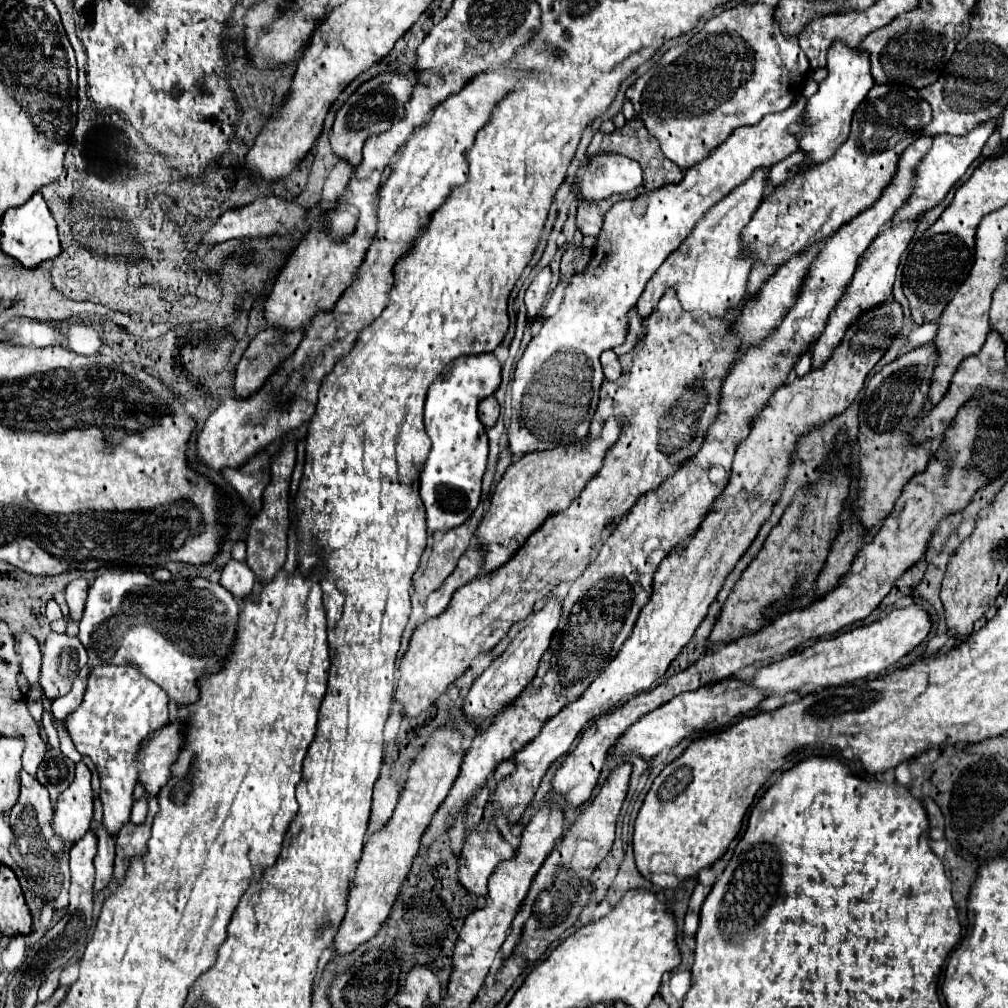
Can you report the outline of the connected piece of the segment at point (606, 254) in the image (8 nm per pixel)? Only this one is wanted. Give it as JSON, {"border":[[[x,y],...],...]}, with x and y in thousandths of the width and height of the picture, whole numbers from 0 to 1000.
{"border":[[[793,96],[787,102],[787,106],[775,112],[759,114],[759,118],[755,118],[755,122],[747,126],[733,126],[715,146],[711,146],[711,150],[707,150],[703,158],[699,158],[699,162],[693,162],[689,168],[684,168],[678,174],[676,182],[670,182],[670,184],[666,182],[656,188],[632,193],[626,199],[614,199],[600,211],[600,221],[596,225],[584,263],[576,271],[568,273],[561,289],[557,307],[553,309],[553,313],[543,314],[539,318],[535,330],[527,336],[519,354],[513,358],[511,374],[507,382],[507,390],[509,390],[507,404],[511,408],[503,424],[505,443],[511,453],[568,438],[568,436],[563,436],[563,432],[580,434],[584,430],[584,420],[588,416],[588,408],[592,406],[594,386],[598,380],[598,366],[594,360],[594,352],[620,338],[620,332],[624,326],[622,311],[632,303],[632,297],[638,291],[642,279],[664,255],[664,251],[668,251],[680,239],[684,229],[703,209],[703,205],[707,205],[707,201],[715,199],[723,189],[727,189],[731,184],[743,178],[749,168],[765,168],[767,164],[783,156],[787,150],[791,150],[791,138],[781,132],[781,126],[795,118],[799,110],[799,100],[801,100],[799,96]]]}

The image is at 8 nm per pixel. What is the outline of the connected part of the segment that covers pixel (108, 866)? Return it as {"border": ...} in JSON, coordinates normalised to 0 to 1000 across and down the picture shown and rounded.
{"border":[[[102,818],[94,820],[98,830],[98,842],[94,848],[94,878],[92,878],[92,890],[96,890],[100,884],[104,884],[112,872],[112,852],[114,852],[114,832],[108,830],[108,826],[102,822]]]}

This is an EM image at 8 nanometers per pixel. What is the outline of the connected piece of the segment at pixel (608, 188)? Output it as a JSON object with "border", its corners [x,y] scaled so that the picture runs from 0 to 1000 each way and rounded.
{"border":[[[592,154],[580,162],[572,191],[580,197],[602,197],[610,191],[624,191],[638,184],[634,162],[618,154]]]}

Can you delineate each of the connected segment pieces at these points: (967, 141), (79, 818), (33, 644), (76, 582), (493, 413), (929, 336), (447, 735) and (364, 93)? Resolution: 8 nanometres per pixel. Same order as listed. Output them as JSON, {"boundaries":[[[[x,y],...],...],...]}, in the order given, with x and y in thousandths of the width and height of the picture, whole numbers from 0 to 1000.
{"boundaries":[[[[973,122],[969,128],[961,130],[961,134],[955,136],[943,136],[943,134],[930,134],[926,136],[926,144],[920,150],[920,154],[914,158],[914,162],[908,166],[908,178],[906,178],[906,191],[898,199],[898,203],[886,213],[884,221],[894,221],[894,219],[910,219],[914,213],[918,213],[922,207],[932,203],[941,188],[955,176],[955,172],[961,168],[961,164],[973,154],[973,148],[981,134],[987,130],[987,122]]],[[[76,757],[74,775],[66,785],[59,789],[55,799],[53,822],[70,840],[80,832],[92,813],[92,783],[90,783],[90,763],[84,757]]],[[[23,628],[19,638],[17,638],[17,646],[21,650],[21,668],[29,674],[29,678],[39,678],[39,666],[41,666],[41,644],[35,632],[31,632],[29,628]]],[[[72,574],[66,580],[64,594],[68,600],[68,610],[72,614],[80,614],[82,604],[84,604],[84,596],[86,596],[86,586],[88,586],[88,578],[84,574]]],[[[487,392],[485,396],[479,396],[479,398],[475,400],[475,416],[477,416],[477,420],[485,426],[485,424],[491,422],[493,414],[495,414],[495,400],[493,400],[493,396]]],[[[920,320],[920,322],[908,324],[908,326],[900,332],[900,344],[902,344],[902,346],[906,346],[906,344],[914,344],[914,342],[924,340],[924,338],[926,338],[928,328],[930,328],[928,320]]],[[[445,719],[434,721],[430,729],[426,729],[426,733],[420,737],[416,749],[412,751],[406,763],[402,783],[396,791],[396,797],[388,813],[366,832],[352,858],[352,870],[346,876],[346,886],[342,894],[342,910],[336,916],[328,936],[334,947],[344,947],[352,943],[356,938],[364,936],[368,930],[376,926],[378,918],[386,910],[386,904],[398,884],[400,874],[408,864],[410,852],[416,846],[422,822],[426,820],[432,805],[441,795],[449,775],[455,769],[459,749],[459,729]]],[[[382,70],[374,76],[370,76],[368,80],[360,82],[346,96],[346,100],[336,108],[336,112],[332,116],[332,122],[330,122],[330,128],[328,128],[328,146],[330,146],[330,150],[336,156],[344,158],[352,166],[358,160],[360,142],[368,134],[378,132],[378,130],[388,126],[390,116],[394,116],[394,114],[398,114],[398,110],[402,110],[400,104],[406,100],[408,90],[410,90],[410,80],[406,80],[400,74],[394,74],[392,70]]]]}

